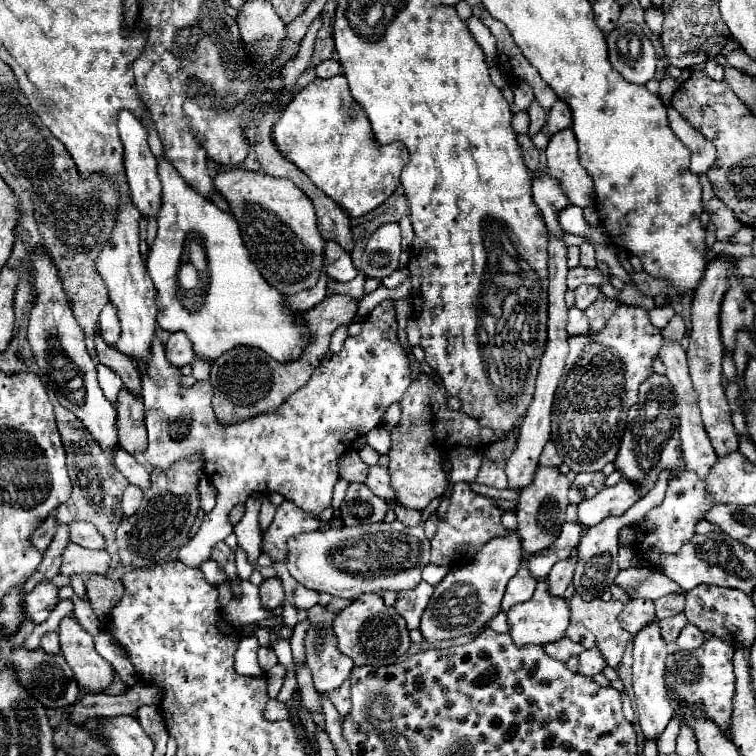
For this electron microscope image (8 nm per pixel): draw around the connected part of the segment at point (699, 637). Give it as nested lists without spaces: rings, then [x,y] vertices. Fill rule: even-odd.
[[[685,625],[685,627],[681,629],[681,633],[679,633],[679,637],[677,637],[675,643],[677,643],[679,649],[689,651],[689,649],[697,649],[703,641],[705,641],[705,637],[703,637],[703,633],[701,633],[697,627]]]

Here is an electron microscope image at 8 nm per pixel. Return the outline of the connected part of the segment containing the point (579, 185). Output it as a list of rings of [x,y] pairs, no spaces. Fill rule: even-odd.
[[[571,129],[559,131],[549,139],[547,145],[547,167],[553,177],[559,177],[563,191],[567,193],[571,205],[589,207],[593,205],[593,181],[589,173],[581,167],[577,155],[577,141]]]

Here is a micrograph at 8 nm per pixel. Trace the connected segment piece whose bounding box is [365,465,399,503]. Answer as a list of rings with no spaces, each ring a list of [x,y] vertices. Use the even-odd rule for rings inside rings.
[[[377,465],[377,467],[371,467],[365,485],[369,485],[369,489],[371,489],[377,497],[381,497],[381,499],[385,499],[385,501],[395,501],[395,503],[399,503],[399,501],[397,501],[397,491],[391,487],[389,469],[387,469],[387,467],[379,467],[379,465]]]

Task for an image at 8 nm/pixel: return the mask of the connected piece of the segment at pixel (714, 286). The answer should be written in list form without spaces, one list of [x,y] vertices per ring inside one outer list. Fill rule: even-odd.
[[[725,255],[721,261],[709,263],[705,277],[701,285],[697,287],[691,303],[691,333],[689,333],[689,349],[687,349],[687,359],[689,359],[689,369],[691,369],[691,381],[693,387],[699,395],[699,407],[703,413],[703,423],[705,431],[711,439],[711,445],[717,455],[727,455],[737,451],[739,437],[733,429],[731,421],[731,409],[725,399],[725,391],[721,385],[721,359],[723,359],[723,345],[721,345],[721,335],[719,335],[719,307],[723,301],[725,291],[729,289],[729,271],[731,271],[731,259]]]

